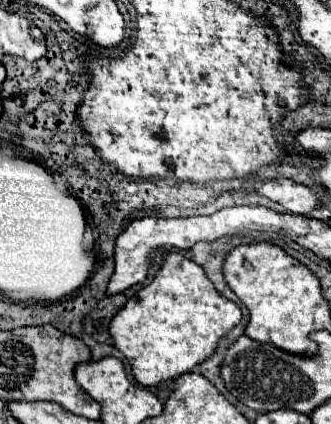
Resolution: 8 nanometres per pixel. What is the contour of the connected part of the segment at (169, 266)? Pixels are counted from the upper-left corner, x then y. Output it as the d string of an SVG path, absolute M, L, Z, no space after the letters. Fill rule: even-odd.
M168 253L154 281L142 287L110 321L114 345L132 365L134 379L144 387L176 379L206 361L218 341L242 321L234 301L222 297L204 269L180 253Z

